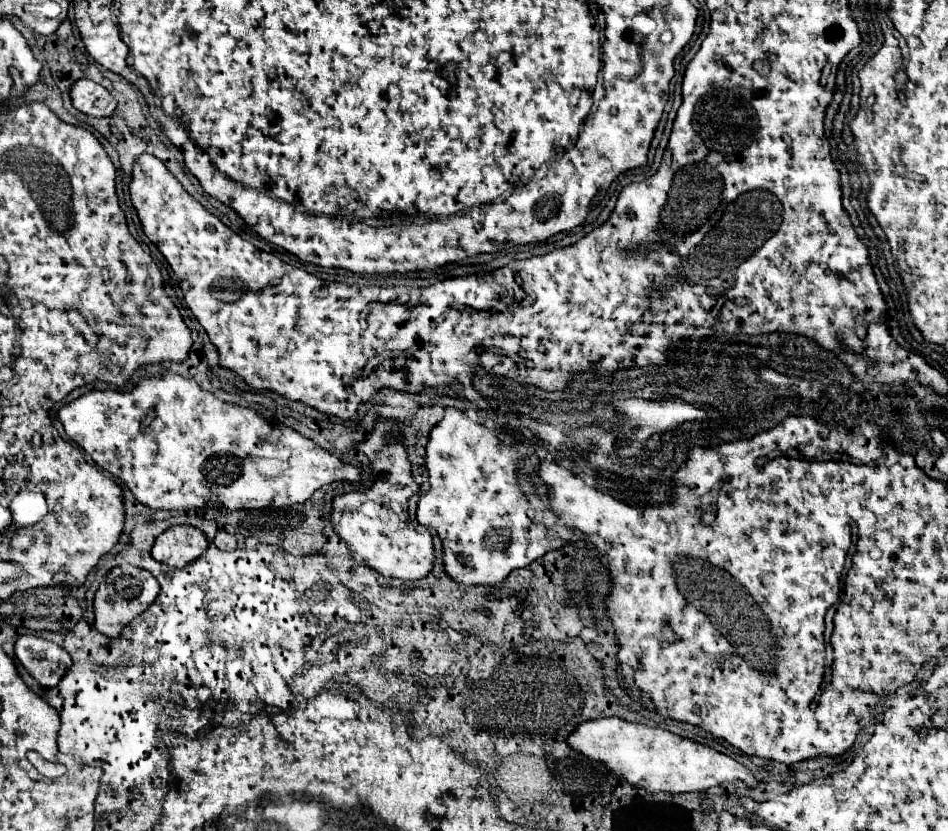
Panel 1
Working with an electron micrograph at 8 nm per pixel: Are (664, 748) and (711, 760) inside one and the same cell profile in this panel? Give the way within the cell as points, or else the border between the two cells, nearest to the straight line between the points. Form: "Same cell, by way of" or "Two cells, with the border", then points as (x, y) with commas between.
Same cell, by way of (689, 749)

